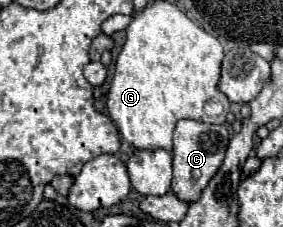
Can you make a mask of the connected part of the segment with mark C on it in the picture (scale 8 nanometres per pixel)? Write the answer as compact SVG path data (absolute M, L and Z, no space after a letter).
M180 119L174 129L174 149L172 149L172 159L174 159L174 179L172 179L172 191L192 203L200 197L202 189L208 185L208 181L214 177L218 167L224 161L224 151L228 147L230 133L226 125L210 125L210 123L200 123L192 119Z

